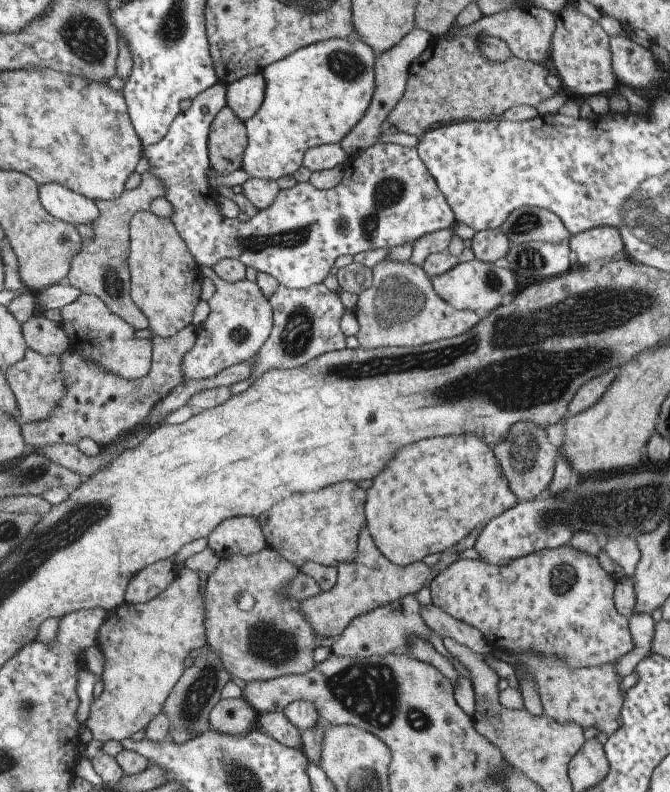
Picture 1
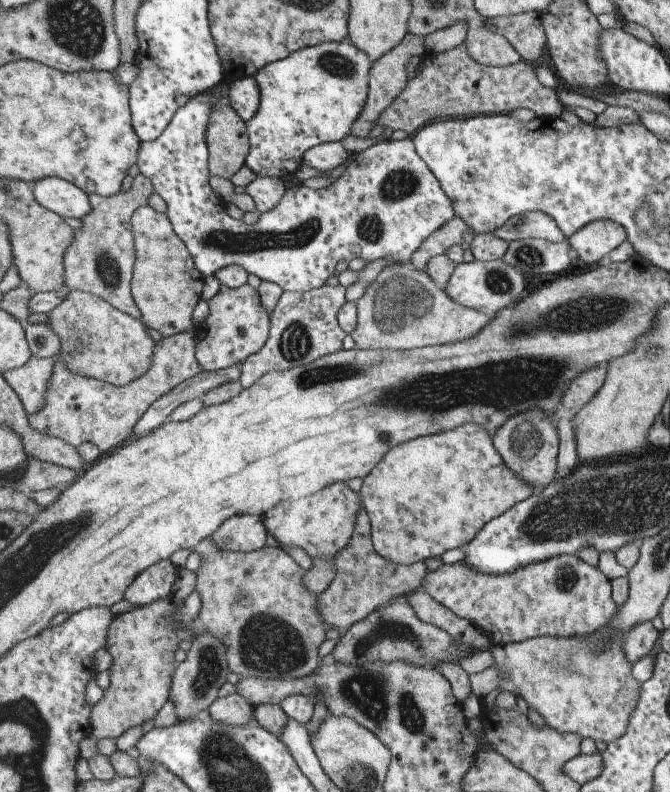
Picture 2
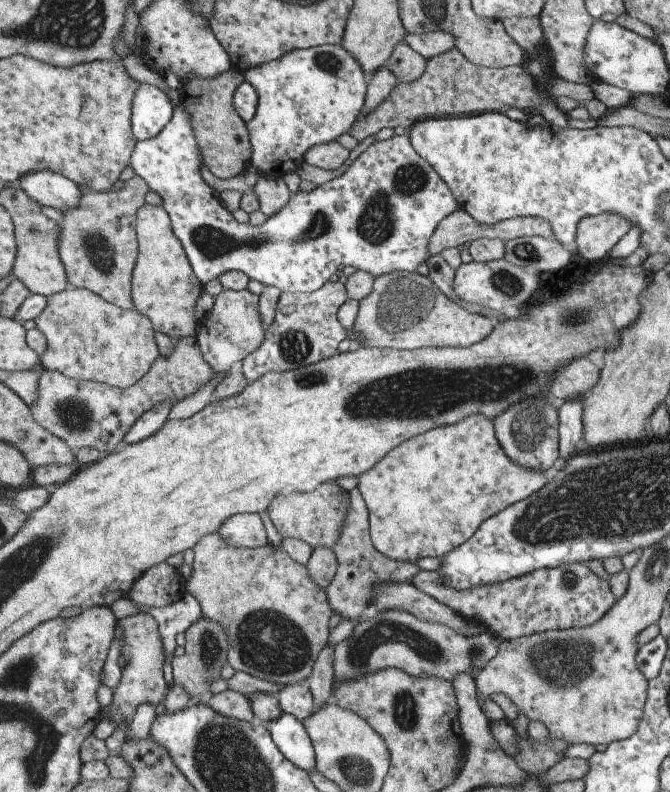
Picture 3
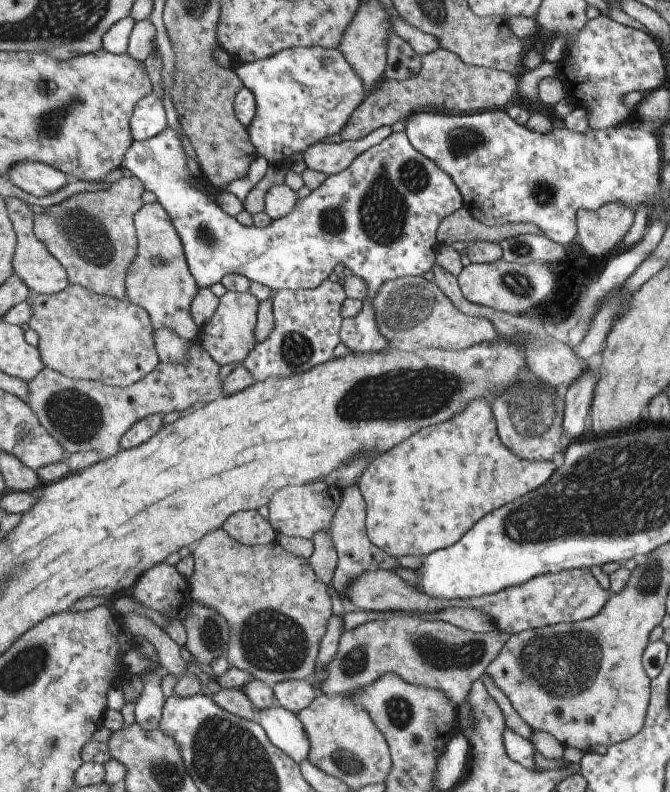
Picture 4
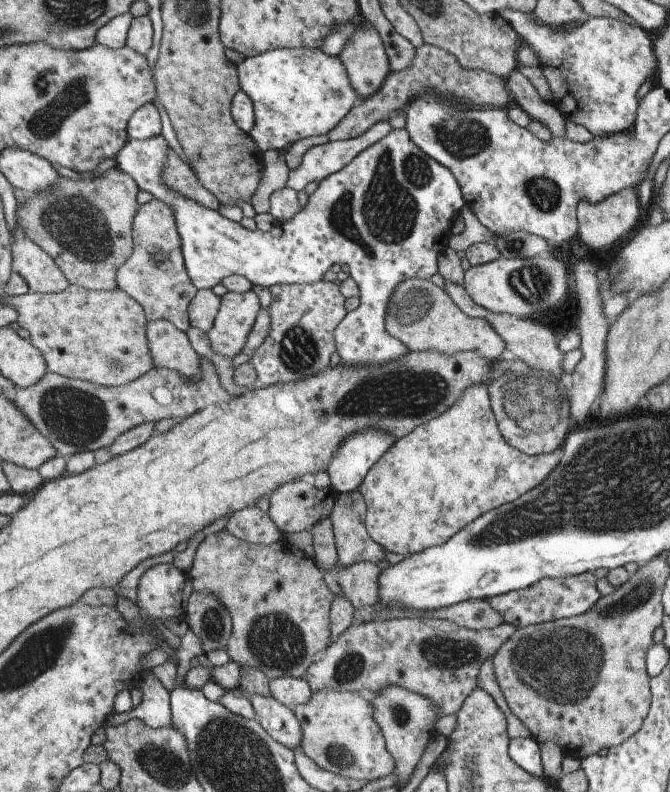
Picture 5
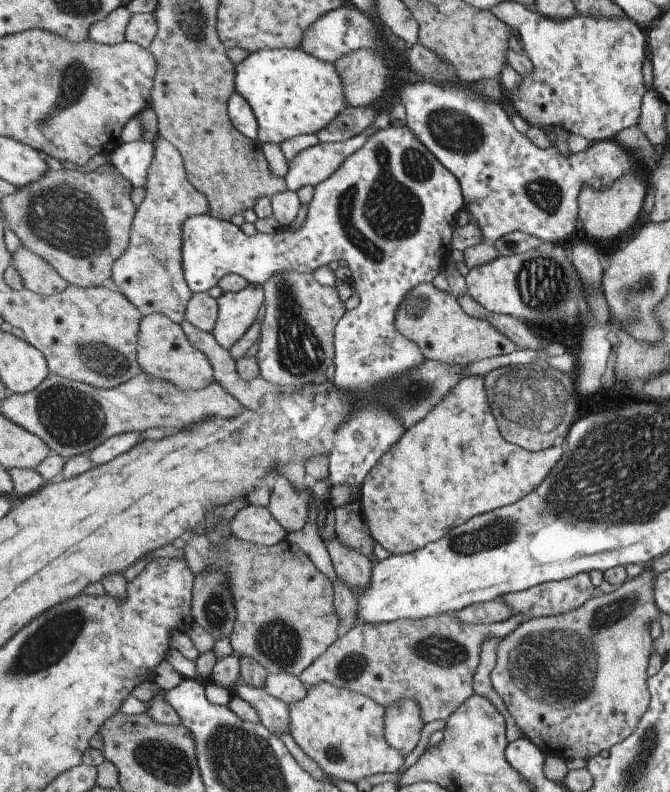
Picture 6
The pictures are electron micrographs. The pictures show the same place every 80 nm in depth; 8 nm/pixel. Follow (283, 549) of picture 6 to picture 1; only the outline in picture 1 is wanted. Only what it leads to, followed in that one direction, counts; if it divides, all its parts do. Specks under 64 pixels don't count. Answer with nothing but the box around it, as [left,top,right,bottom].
[203,546,318,681]

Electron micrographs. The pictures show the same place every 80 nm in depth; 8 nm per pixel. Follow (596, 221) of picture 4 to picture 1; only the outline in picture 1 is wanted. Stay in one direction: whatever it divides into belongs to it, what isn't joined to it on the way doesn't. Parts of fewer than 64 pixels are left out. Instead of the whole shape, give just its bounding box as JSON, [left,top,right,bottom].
[567,227,625,267]

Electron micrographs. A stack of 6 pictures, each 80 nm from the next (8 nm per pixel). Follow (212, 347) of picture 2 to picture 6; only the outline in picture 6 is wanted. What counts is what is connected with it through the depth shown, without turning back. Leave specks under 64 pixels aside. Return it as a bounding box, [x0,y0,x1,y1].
[210,284,264,350]

